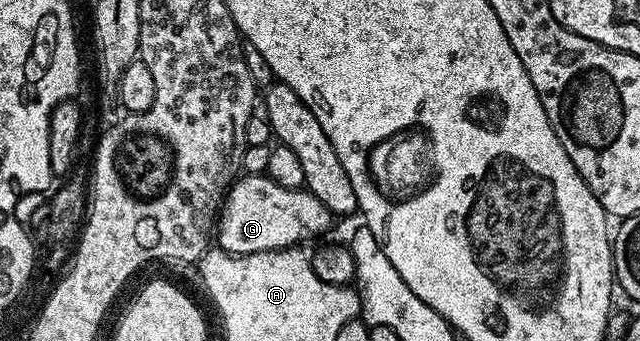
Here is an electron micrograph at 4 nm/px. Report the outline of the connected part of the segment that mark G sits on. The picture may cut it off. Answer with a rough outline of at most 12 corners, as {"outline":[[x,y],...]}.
{"outline":[[263,174],[231,183],[217,215],[227,254],[286,250],[333,216]]}

